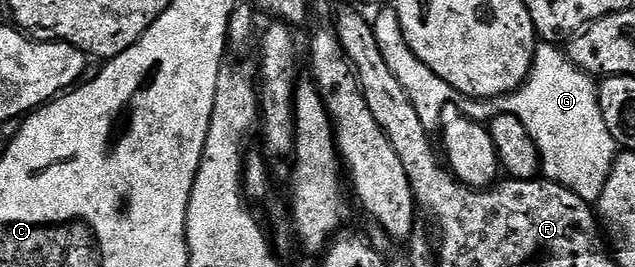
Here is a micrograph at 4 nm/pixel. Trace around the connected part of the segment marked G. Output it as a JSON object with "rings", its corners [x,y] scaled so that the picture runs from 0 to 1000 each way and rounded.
{"rings":[[[855,157],[844,176],[836,273],[819,330],[811,333],[811,438],[824,461],[849,566],[852,644],[863,674],[888,689],[926,757],[942,753],[956,640],[972,581],[969,521],[959,502],[943,408],[943,337],[939,303],[893,213],[885,176]]]}

